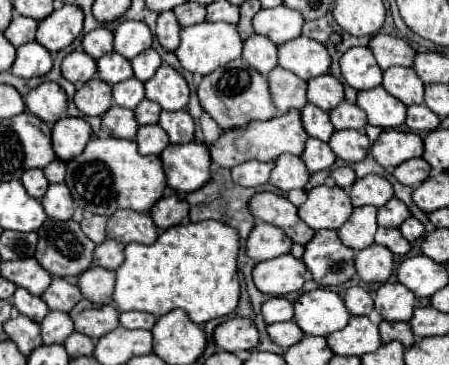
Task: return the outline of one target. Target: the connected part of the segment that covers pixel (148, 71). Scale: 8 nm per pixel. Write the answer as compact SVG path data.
M146 49L144 53L140 53L132 59L134 77L140 81L148 81L158 71L160 65L162 65L162 59L154 49Z

